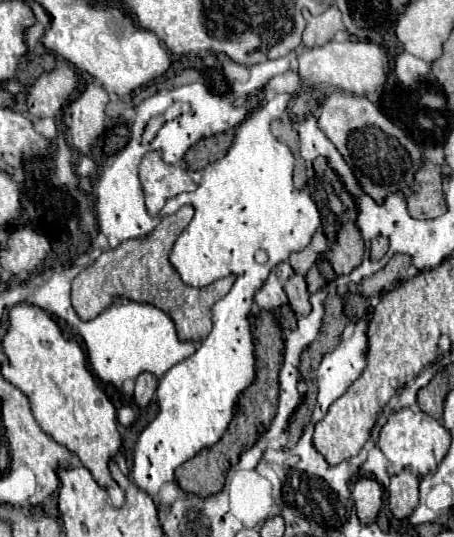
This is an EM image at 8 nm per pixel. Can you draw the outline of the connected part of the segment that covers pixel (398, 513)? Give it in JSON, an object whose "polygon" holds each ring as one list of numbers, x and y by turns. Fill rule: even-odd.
{"polygon":[[403,470,397,476,391,476,387,504,395,518,399,520,409,518,419,504,419,478,409,470]]}

